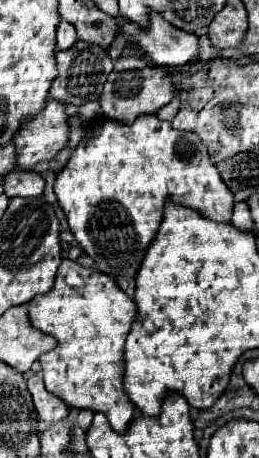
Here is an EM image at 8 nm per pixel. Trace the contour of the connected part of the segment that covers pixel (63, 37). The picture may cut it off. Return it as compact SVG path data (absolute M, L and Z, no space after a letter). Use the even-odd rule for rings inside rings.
M61 21L57 27L57 49L69 49L77 41L75 27L67 21Z

